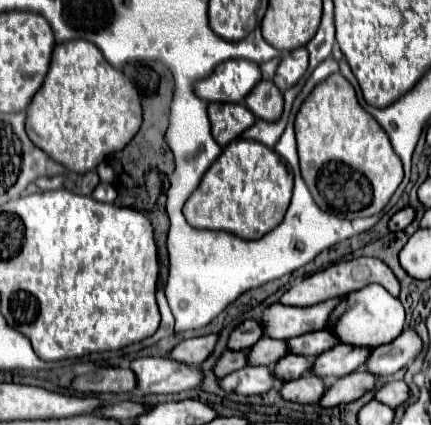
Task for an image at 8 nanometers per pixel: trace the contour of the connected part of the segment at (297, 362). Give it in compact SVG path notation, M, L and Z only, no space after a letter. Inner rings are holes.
M285 355L283 359L279 359L279 363L275 363L273 371L275 375L279 375L279 379L289 381L289 379L299 379L301 375L309 373L313 365L311 357L301 357L301 355Z

